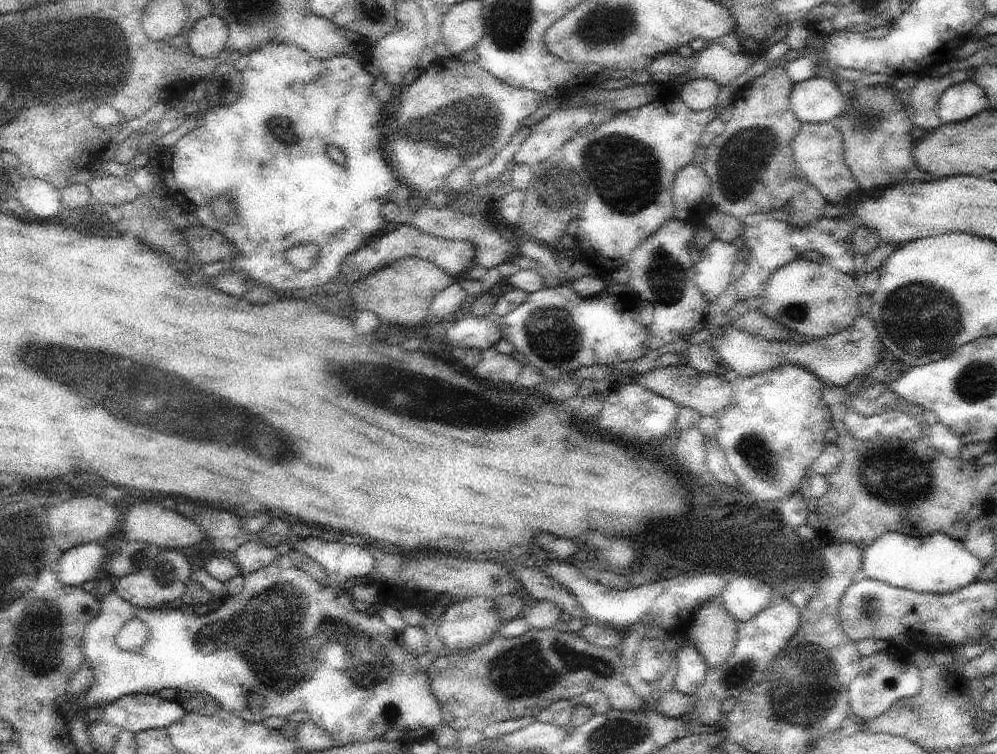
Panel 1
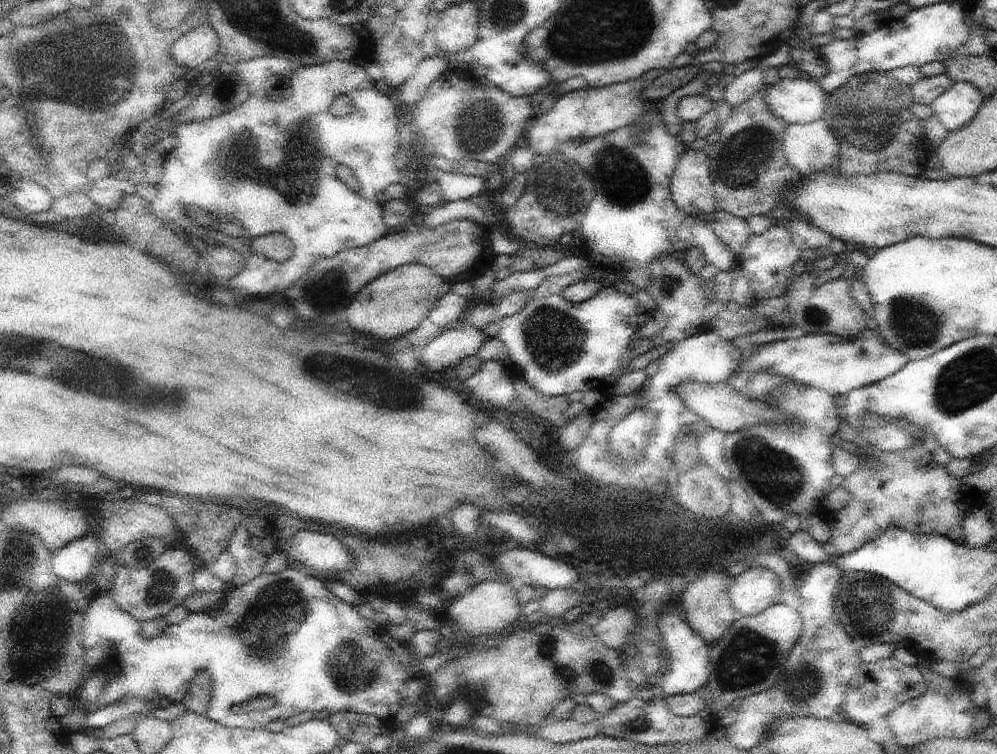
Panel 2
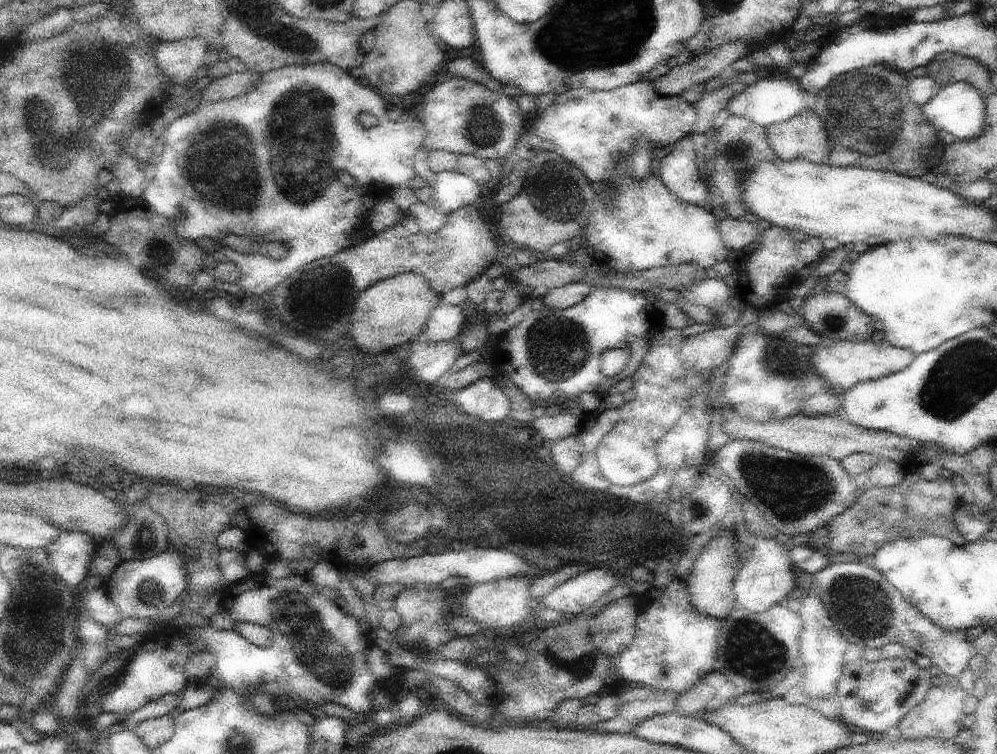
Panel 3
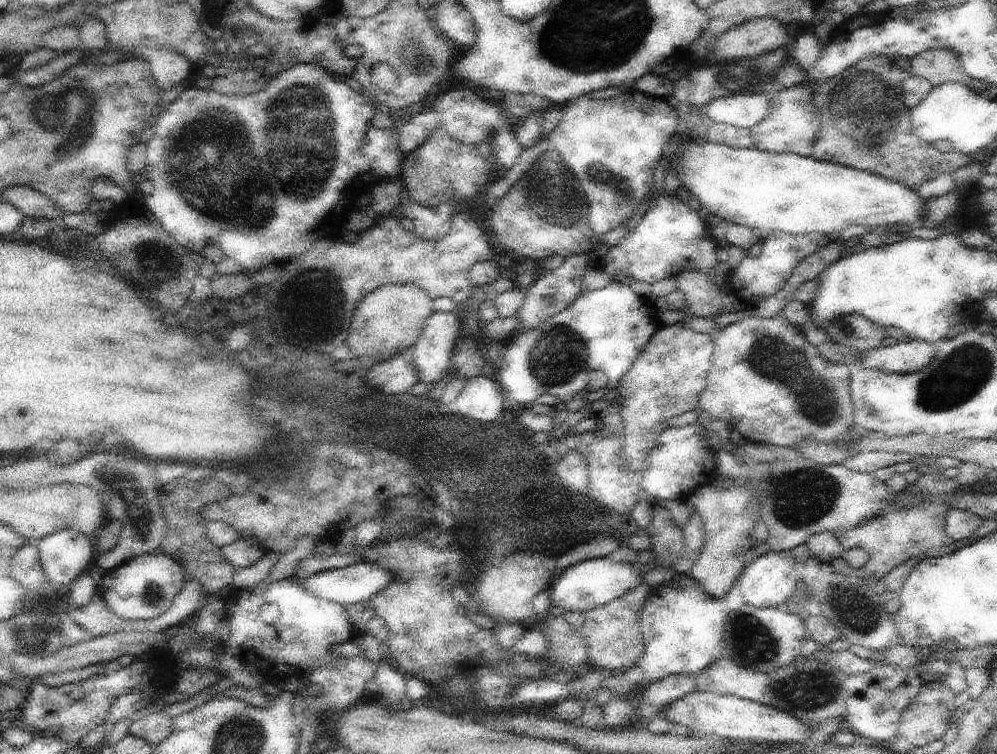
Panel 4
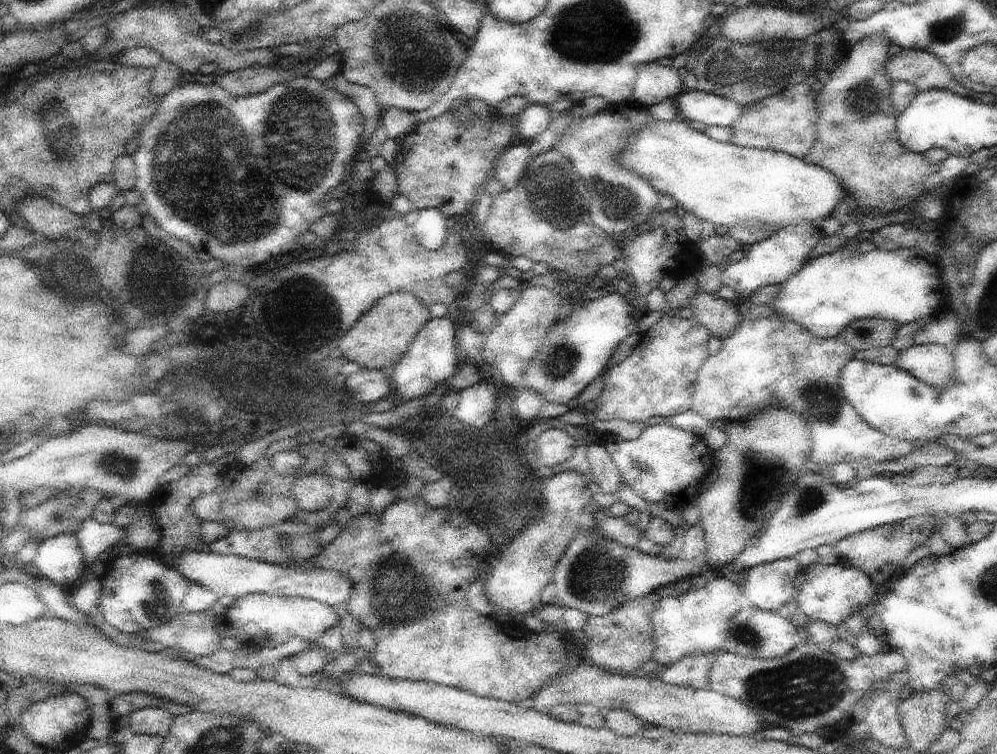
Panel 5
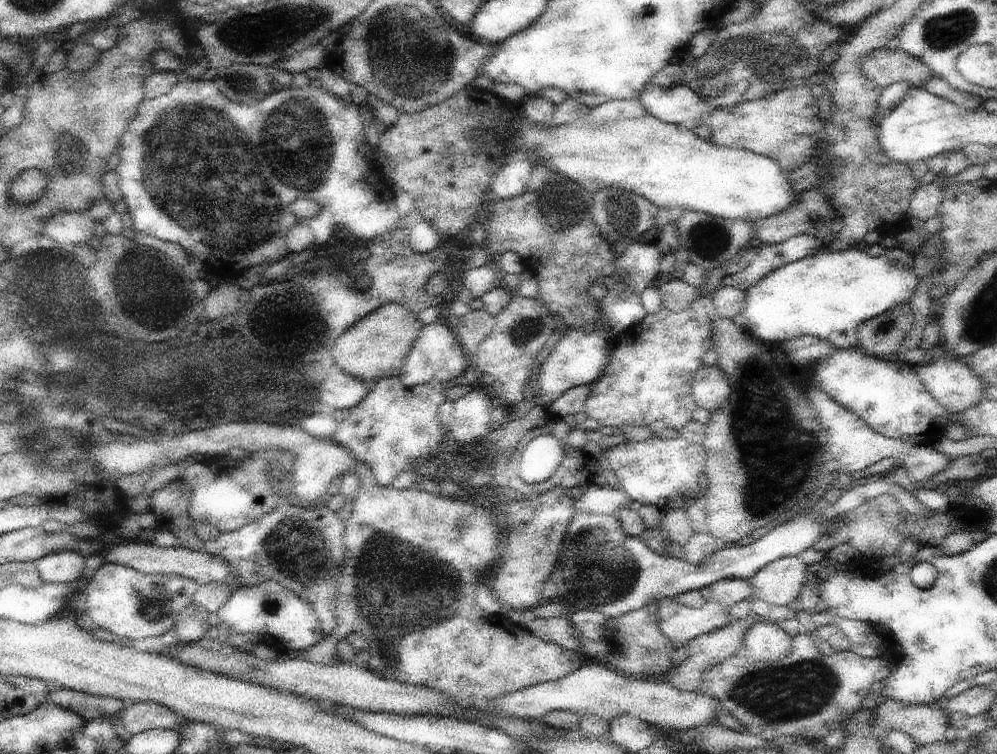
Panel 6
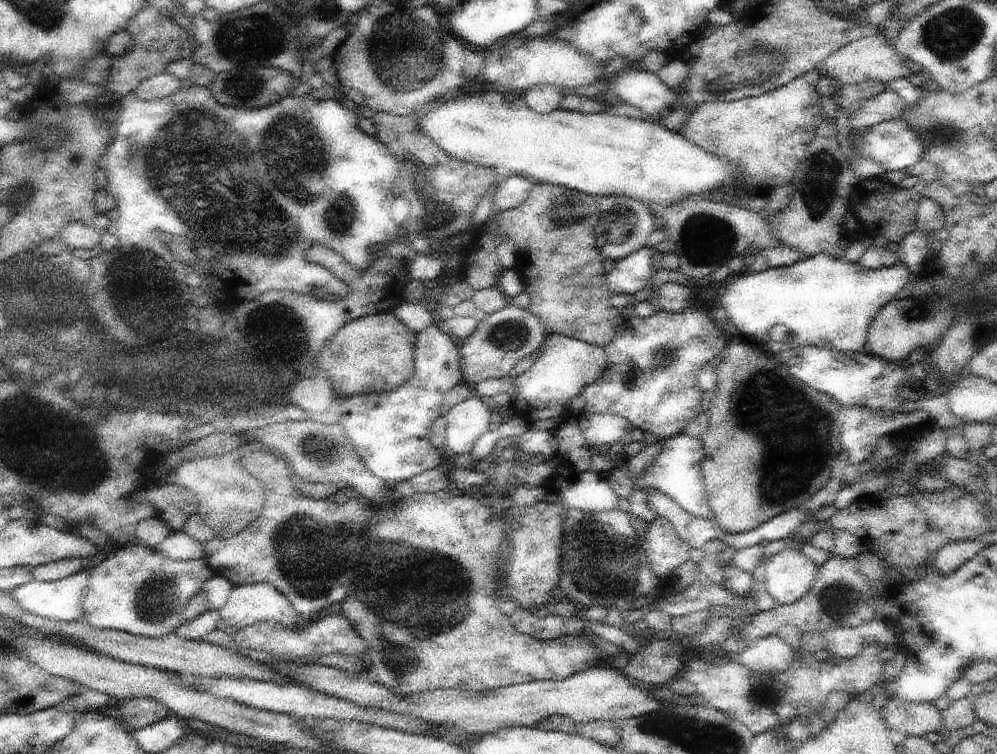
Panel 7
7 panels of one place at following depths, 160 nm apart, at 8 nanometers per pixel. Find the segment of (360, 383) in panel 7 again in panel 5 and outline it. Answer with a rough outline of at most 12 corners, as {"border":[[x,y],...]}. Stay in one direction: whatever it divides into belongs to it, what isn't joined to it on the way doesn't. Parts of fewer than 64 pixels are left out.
{"border":[[383,296],[342,337],[340,352],[390,378],[430,309]]}

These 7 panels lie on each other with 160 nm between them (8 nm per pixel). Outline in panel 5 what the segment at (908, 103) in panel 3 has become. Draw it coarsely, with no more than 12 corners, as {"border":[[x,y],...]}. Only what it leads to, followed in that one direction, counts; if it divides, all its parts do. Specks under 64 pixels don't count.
{"border":[[891,40],[852,45],[803,158],[889,215],[939,171],[897,139]]}

